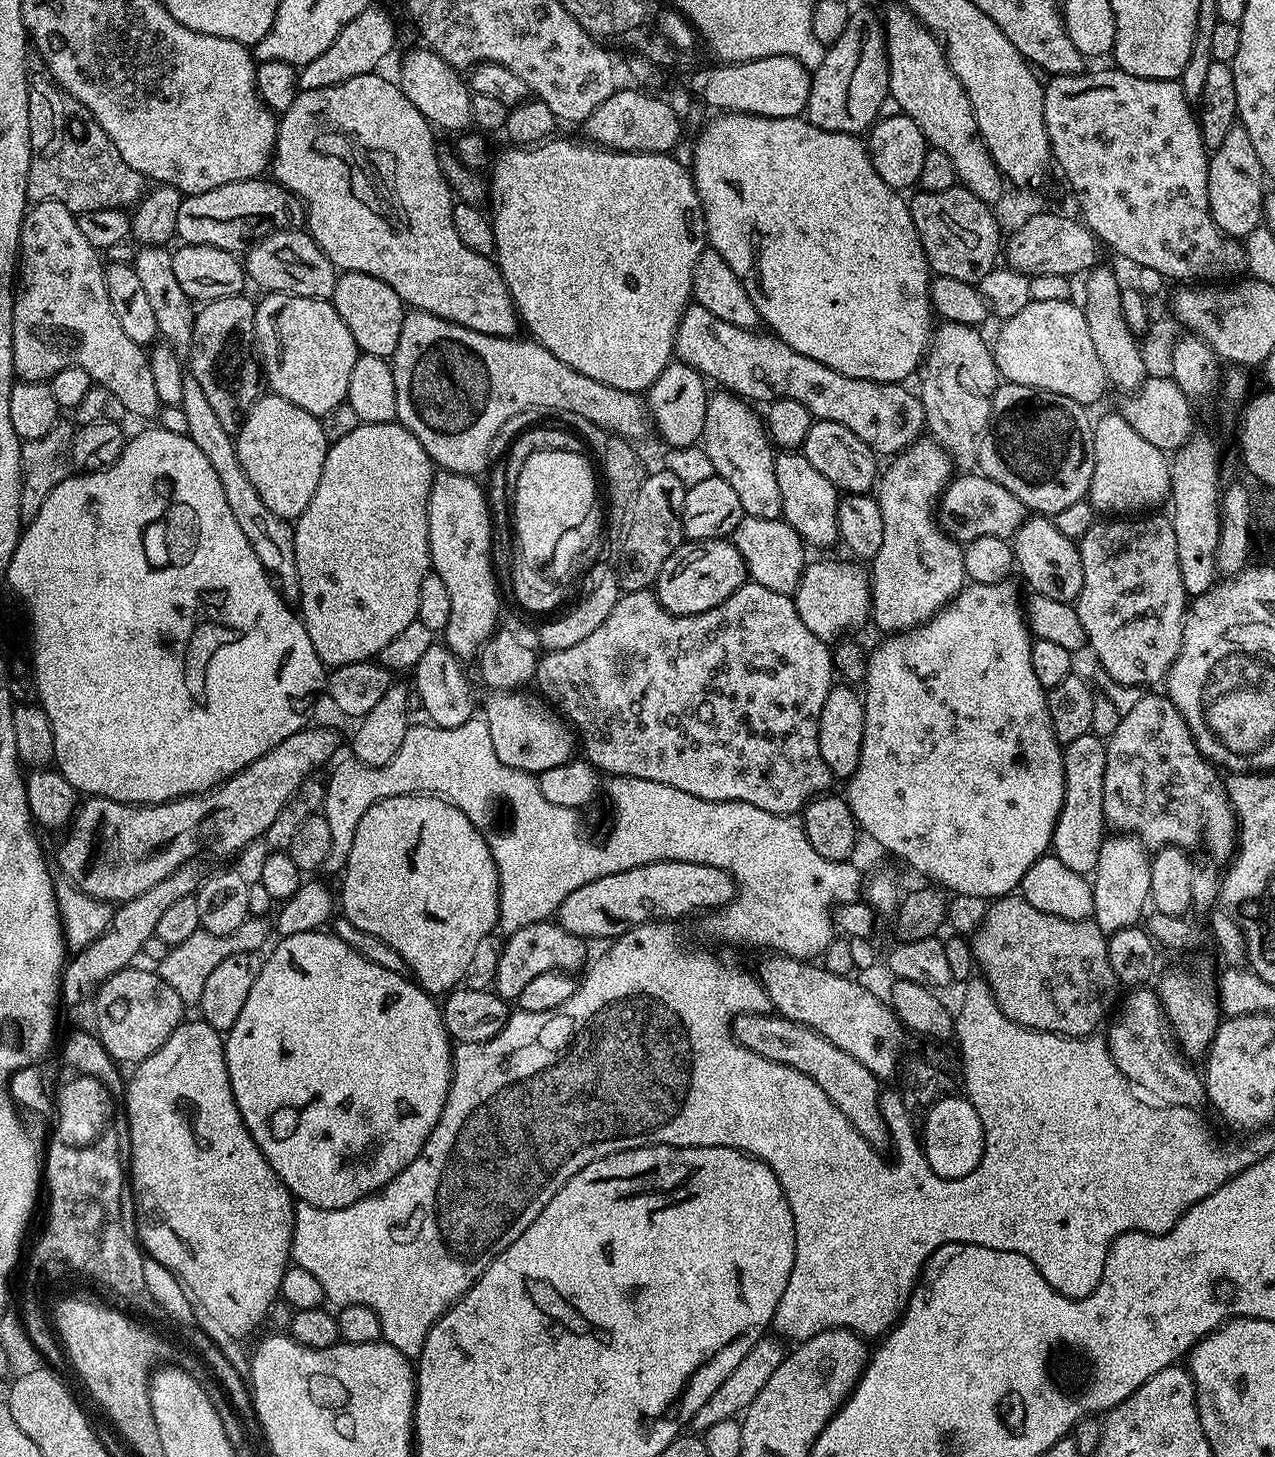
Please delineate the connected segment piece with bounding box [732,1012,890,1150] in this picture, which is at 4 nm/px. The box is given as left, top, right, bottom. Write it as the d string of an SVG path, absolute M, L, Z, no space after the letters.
M747 1012L735 1016L732 1020L732 1037L746 1050L767 1060L796 1068L802 1074L814 1078L814 1082L822 1086L826 1098L830 1098L830 1102L834 1102L834 1106L838 1106L838 1110L846 1114L850 1126L854 1126L854 1130L858 1130L858 1134L862 1134L866 1142L870 1142L877 1150L889 1147L888 1123L880 1109L881 1081L870 1074L870 1070L866 1070L866 1066L862 1066L858 1058L850 1058L846 1050L838 1050L834 1042L822 1038L822 1034L814 1029L768 1012Z

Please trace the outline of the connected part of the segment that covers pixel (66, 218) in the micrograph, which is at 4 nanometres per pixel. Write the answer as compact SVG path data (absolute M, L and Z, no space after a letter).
M47 200L32 204L25 211L20 227L20 254L18 257L18 283L12 301L12 357L17 381L38 382L51 380L58 370L78 366L90 374L95 383L102 385L122 402L125 413L155 417L162 405L154 390L149 353L122 331L114 309L110 307L110 294L106 294L105 261L79 230L77 213L62 202Z

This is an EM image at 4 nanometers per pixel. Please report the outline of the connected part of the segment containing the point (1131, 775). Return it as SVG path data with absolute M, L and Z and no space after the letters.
M1167 695L1140 696L1128 712L1126 708L1114 734L1106 740L1106 768L1100 798L1105 825L1117 833L1135 836L1149 850L1171 847L1193 850L1205 840L1214 859L1227 861L1238 847L1238 825L1219 774L1201 756L1180 711Z

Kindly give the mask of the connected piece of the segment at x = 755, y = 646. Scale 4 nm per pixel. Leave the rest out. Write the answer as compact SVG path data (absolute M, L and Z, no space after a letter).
M745 582L741 588L734 590L734 594L730 594L730 598L726 598L726 602L702 614L689 616L670 614L658 602L655 591L624 592L614 610L610 610L606 622L602 622L602 626L598 626L594 634L570 646L570 650L544 652L537 659L534 684L535 687L540 687L539 695L571 725L579 743L584 743L583 755L601 773L609 777L646 778L650 782L674 786L674 790L686 790L686 794L694 794L694 798L746 802L770 814L796 816L803 813L812 797L827 793L831 789L828 787L834 783L832 771L828 769L826 762L822 762L822 750L818 746L822 702L826 702L826 694L834 687L832 653L833 649L825 641L810 634L810 630L802 623L802 618L798 618L795 599L782 592L766 590L766 586Z

